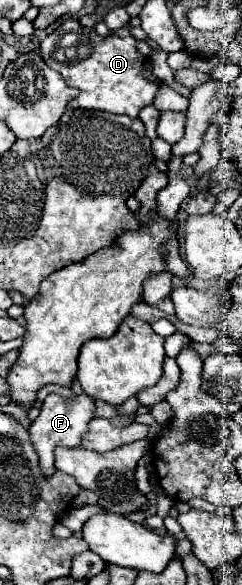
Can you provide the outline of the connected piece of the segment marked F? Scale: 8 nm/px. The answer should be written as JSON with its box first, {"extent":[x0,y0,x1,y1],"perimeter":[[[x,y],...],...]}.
{"extent":[29,395,95,477],"perimeter":[[[49,395],[43,401],[41,413],[29,429],[29,439],[33,441],[33,445],[37,449],[41,473],[45,473],[45,477],[51,477],[55,473],[55,465],[53,465],[55,447],[79,447],[81,445],[81,435],[87,431],[87,425],[93,419],[93,409],[95,409],[95,403],[89,395],[79,395],[77,399]]]}

